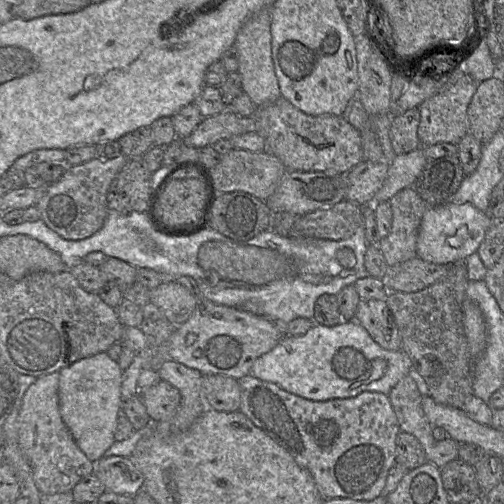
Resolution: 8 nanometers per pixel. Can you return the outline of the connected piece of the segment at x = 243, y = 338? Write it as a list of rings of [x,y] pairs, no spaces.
[[[200,300],[195,311],[171,334],[167,352],[169,359],[195,369],[204,375],[223,375],[236,380],[250,374],[253,363],[271,351],[283,337],[271,320],[239,308]]]

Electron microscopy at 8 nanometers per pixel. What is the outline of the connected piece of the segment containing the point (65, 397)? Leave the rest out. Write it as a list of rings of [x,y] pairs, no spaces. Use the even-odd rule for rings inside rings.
[[[106,352],[80,359],[59,371],[58,405],[61,418],[79,449],[93,463],[100,460],[115,442],[117,419],[122,413],[122,374],[118,362],[112,360]]]

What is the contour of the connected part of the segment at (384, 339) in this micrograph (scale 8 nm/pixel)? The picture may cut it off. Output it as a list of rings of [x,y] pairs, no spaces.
[[[360,299],[355,321],[360,323],[382,348],[401,350],[400,333],[385,300]]]

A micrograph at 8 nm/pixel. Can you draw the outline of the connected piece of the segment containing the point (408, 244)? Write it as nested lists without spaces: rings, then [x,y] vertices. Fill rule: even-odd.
[[[406,187],[389,200],[392,210],[390,232],[376,244],[389,267],[417,257],[416,243],[427,203],[413,187]]]

